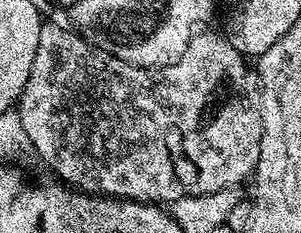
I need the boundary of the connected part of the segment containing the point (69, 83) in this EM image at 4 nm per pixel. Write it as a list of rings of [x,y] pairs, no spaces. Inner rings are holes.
[[[45,22],[38,33],[38,49],[34,49],[34,65],[30,65],[30,77],[26,77],[26,85],[22,89],[18,104],[27,146],[29,148],[32,146],[36,150],[37,157],[57,175],[53,176],[61,184],[90,195],[134,199],[138,203],[171,205],[178,197],[198,197],[206,193],[218,193],[227,187],[239,188],[243,179],[253,178],[258,165],[258,149],[262,141],[262,105],[258,79],[252,73],[244,75],[245,56],[239,55],[237,51],[225,49],[225,40],[217,32],[216,36],[214,32],[208,30],[201,30],[194,36],[186,53],[182,53],[177,63],[165,67],[139,67],[106,53],[101,47],[92,46],[78,33]]]

